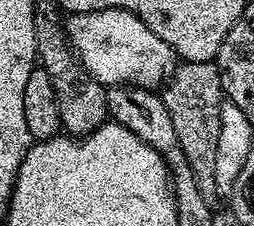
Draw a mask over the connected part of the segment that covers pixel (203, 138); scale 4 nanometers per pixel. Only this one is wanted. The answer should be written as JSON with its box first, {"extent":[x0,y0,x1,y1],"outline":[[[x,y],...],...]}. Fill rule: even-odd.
{"extent":[161,60,225,201],"outline":[[[209,60],[180,63],[162,85],[161,95],[173,122],[173,131],[177,133],[177,142],[185,154],[185,162],[189,162],[189,170],[193,170],[193,178],[197,178],[197,190],[201,190],[207,201],[214,201],[217,196],[217,134],[221,130],[221,105],[225,99],[219,68]]]}

